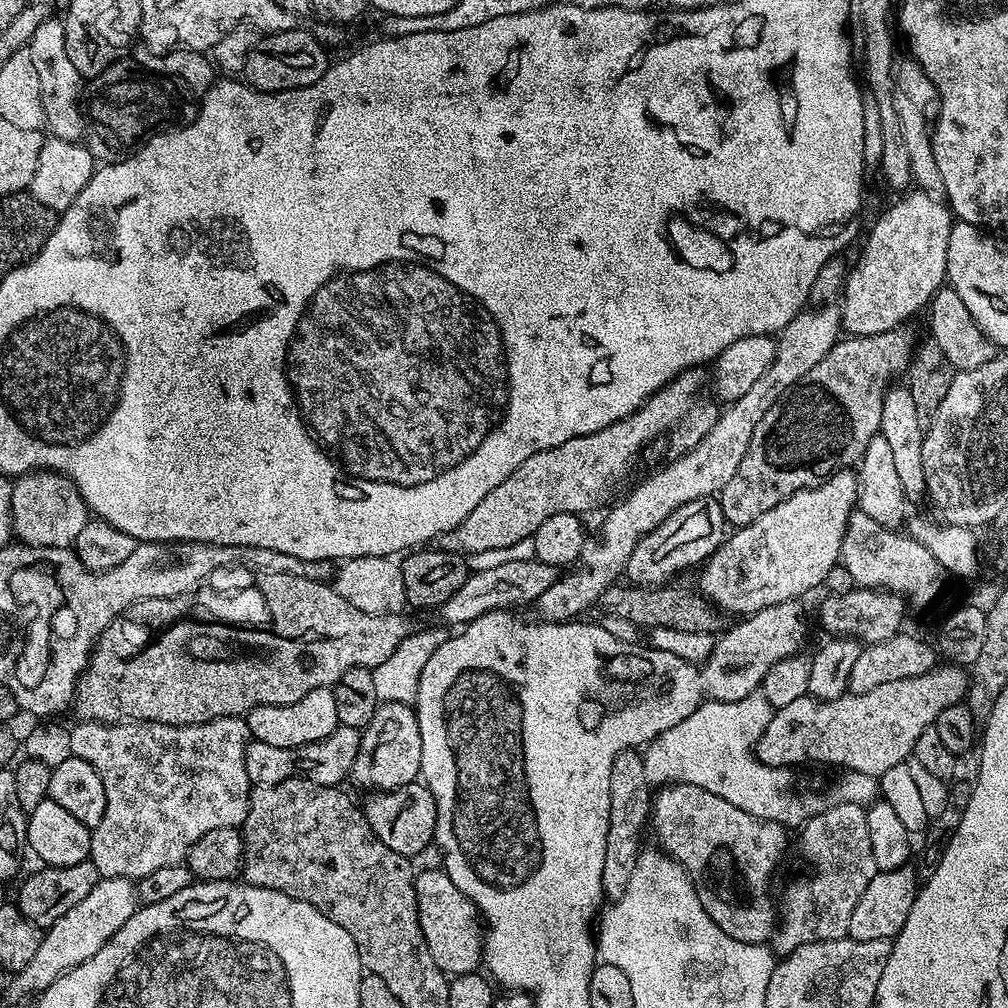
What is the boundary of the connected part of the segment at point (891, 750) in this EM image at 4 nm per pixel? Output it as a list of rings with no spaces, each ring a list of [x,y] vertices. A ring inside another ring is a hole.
[[[944,662],[926,674],[902,678],[898,682],[882,682],[866,694],[845,694],[833,700],[817,700],[811,694],[803,696],[773,711],[766,730],[756,743],[754,755],[775,768],[792,768],[796,764],[841,764],[841,769],[883,778],[891,768],[900,763],[901,767],[911,757],[918,734],[933,727],[942,710],[967,697],[969,681],[969,673],[963,667]]]

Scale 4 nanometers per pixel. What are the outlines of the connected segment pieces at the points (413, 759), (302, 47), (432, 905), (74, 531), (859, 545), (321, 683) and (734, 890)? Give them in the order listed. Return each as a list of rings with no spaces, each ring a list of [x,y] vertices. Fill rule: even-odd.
[[[390,702],[381,703],[376,709],[374,718],[362,730],[360,748],[356,752],[356,761],[350,769],[350,780],[353,780],[360,788],[375,790],[378,792],[392,792],[395,788],[404,788],[413,783],[420,776],[422,766],[422,734],[418,730],[418,718],[416,709],[410,704]]]
[[[303,26],[285,32],[273,32],[265,35],[256,43],[254,50],[250,50],[250,58],[246,58],[242,76],[259,92],[285,92],[298,90],[302,86],[314,86],[314,82],[326,74],[330,63],[330,57],[324,52],[327,52],[325,45]]]
[[[439,867],[416,877],[416,901],[430,958],[449,977],[475,972],[482,964],[482,920],[476,908]]]
[[[37,469],[13,481],[11,494],[12,529],[25,544],[44,548],[71,547],[90,519],[90,509],[72,480],[63,473]]]
[[[853,511],[848,520],[844,541],[841,544],[840,560],[850,570],[856,586],[861,588],[882,588],[903,596],[909,605],[928,608],[936,600],[944,584],[946,572],[938,558],[913,536],[900,530],[893,530],[874,522],[870,514]]]
[[[269,572],[263,580],[262,591],[272,610],[296,608],[288,616],[289,622],[296,624],[292,628],[296,635],[293,640],[255,627],[233,627],[215,622],[200,624],[198,616],[203,617],[205,613],[198,606],[193,591],[166,599],[142,600],[112,620],[96,641],[89,664],[76,683],[75,719],[80,722],[93,720],[99,724],[149,720],[170,726],[190,726],[205,724],[223,716],[244,718],[258,706],[286,706],[290,702],[298,702],[298,698],[306,698],[310,690],[332,688],[338,678],[342,678],[342,674],[351,668],[377,668],[414,631],[408,614],[362,614],[362,610],[350,606],[350,602],[346,602],[346,598],[342,598],[331,583],[281,572]],[[126,624],[134,624],[144,630],[142,644],[126,642]],[[96,662],[104,664],[104,668],[94,668]],[[116,662],[124,664],[116,668]]]
[[[670,784],[655,793],[650,828],[656,831],[656,840],[661,844],[657,845],[686,869],[706,914],[723,932],[747,944],[768,944],[773,939],[778,927],[778,904],[768,891],[772,888],[772,875],[788,848],[785,825],[759,820],[697,784]]]

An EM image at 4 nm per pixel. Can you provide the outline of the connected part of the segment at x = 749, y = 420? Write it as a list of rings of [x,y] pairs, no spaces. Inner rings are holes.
[[[833,302],[831,304],[812,306],[803,312],[799,312],[786,325],[783,332],[779,333],[776,343],[776,361],[770,366],[770,370],[766,370],[766,374],[762,374],[762,378],[758,378],[758,382],[754,382],[754,386],[750,386],[750,390],[746,390],[746,394],[742,394],[742,398],[731,401],[721,411],[715,426],[710,430],[710,434],[706,434],[706,438],[702,438],[702,442],[698,442],[698,446],[688,449],[687,452],[679,453],[675,458],[672,458],[676,460],[670,461],[661,472],[656,472],[653,476],[646,477],[601,522],[600,529],[596,532],[596,537],[593,540],[591,537],[584,541],[582,554],[580,555],[582,563],[561,575],[560,579],[555,580],[550,586],[550,590],[545,590],[542,598],[536,600],[534,611],[540,615],[537,617],[544,622],[568,622],[573,618],[579,617],[576,616],[579,612],[586,611],[591,604],[592,606],[595,605],[599,601],[602,592],[607,587],[617,583],[625,575],[630,562],[630,554],[634,554],[634,546],[638,546],[638,542],[643,536],[650,534],[650,530],[654,530],[671,512],[678,510],[686,502],[712,498],[719,494],[726,486],[726,482],[730,482],[730,478],[734,478],[734,473],[737,472],[739,464],[742,463],[743,456],[746,455],[744,444],[750,446],[750,438],[754,438],[754,430],[758,430],[758,422],[762,422],[766,410],[770,410],[770,406],[774,406],[774,402],[778,402],[778,398],[782,398],[782,394],[796,384],[798,378],[802,378],[802,374],[806,374],[809,370],[814,370],[814,366],[818,366],[818,362],[822,362],[822,358],[826,358],[826,354],[830,354],[830,350],[835,346],[836,341],[841,339],[841,336],[842,308],[839,303]]]

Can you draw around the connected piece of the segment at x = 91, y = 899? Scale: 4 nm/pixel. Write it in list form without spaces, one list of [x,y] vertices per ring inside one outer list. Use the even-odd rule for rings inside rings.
[[[122,878],[100,879],[94,890],[90,890],[90,894],[78,902],[78,906],[70,906],[70,910],[66,910],[58,922],[46,929],[42,946],[38,946],[33,960],[9,979],[12,980],[8,984],[9,998],[24,1000],[28,995],[31,997],[44,992],[54,982],[58,982],[62,974],[74,970],[74,966],[86,962],[86,958],[94,958],[94,954],[98,954],[98,950],[102,950],[102,946],[106,946],[106,942],[110,942],[110,938],[118,934],[122,926],[126,926],[137,907],[138,897],[133,881]]]

